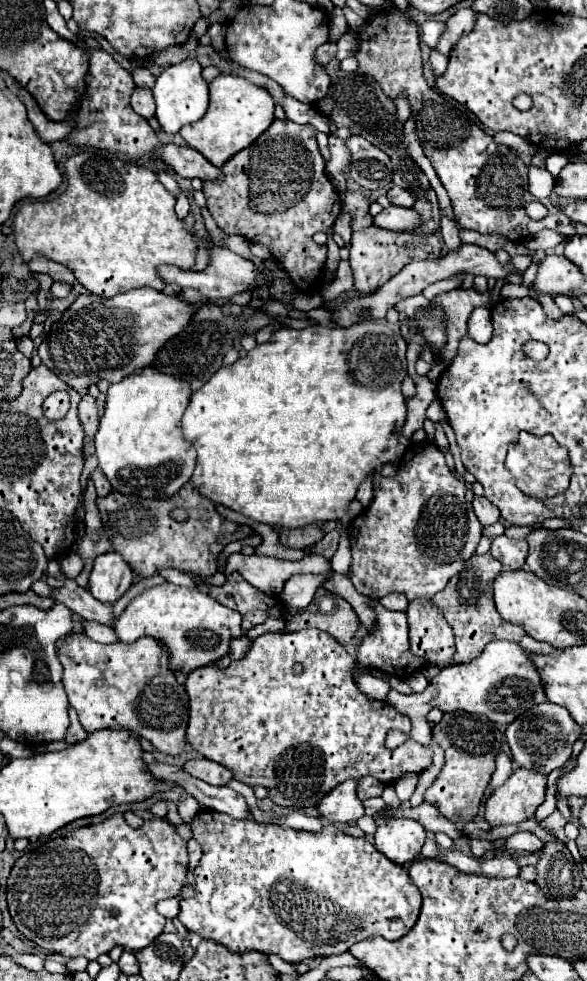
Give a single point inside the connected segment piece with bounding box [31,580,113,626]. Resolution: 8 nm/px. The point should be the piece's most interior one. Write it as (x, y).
(77, 599)

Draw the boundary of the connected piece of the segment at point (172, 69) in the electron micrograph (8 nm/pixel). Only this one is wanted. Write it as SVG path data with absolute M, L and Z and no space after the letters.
M187 40L183 44L187 48L187 58L175 66L169 66L155 82L155 86L151 88L153 98L155 98L155 118L159 120L161 128L165 132L179 132L181 126L197 122L205 112L207 112L207 102L209 102L209 90L207 90L207 82L201 78L201 66L195 58L195 50L198 44L193 40Z

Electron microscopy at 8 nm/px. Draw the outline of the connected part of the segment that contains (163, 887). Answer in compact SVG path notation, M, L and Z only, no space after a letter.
M115 812L103 822L73 828L65 838L47 840L27 850L11 870L7 904L17 930L39 948L67 958L85 956L87 960L97 960L99 954L109 952L113 946L123 946L127 950L149 946L165 926L165 918L157 914L155 902L177 896L185 884L185 874L187 844L175 834L175 826L163 818L153 818L133 828L121 812Z

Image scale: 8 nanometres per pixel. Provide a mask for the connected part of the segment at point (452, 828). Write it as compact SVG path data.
M423 802L421 806L416 808L408 808L408 809L390 809L384 810L381 812L381 817L405 817L411 818L415 821L423 824L427 830L431 830L431 832L445 832L447 836L451 836L453 840L455 838L461 838L461 836L465 836L465 832L463 830L459 830L453 822L449 822L447 818L443 818L441 814L439 814L439 810L435 808L435 806L429 806L427 802Z

